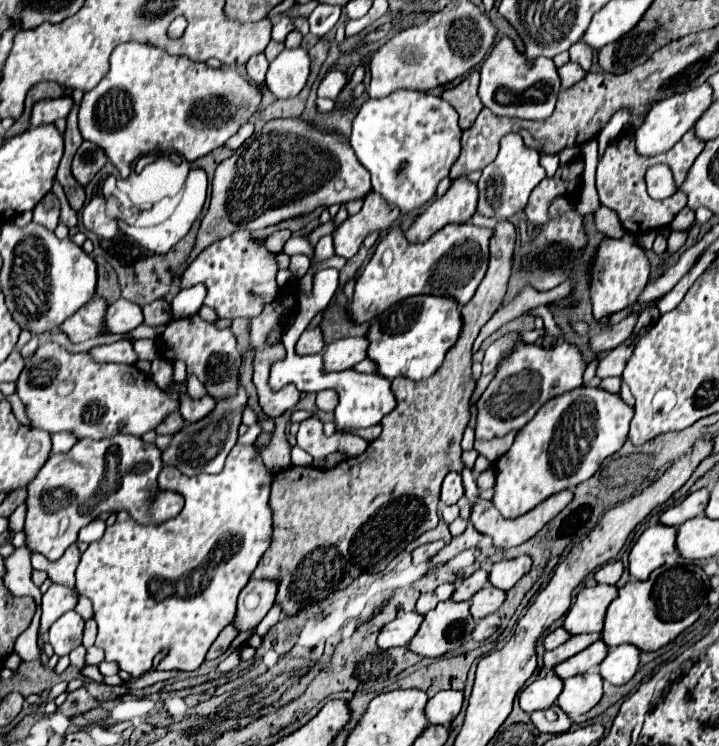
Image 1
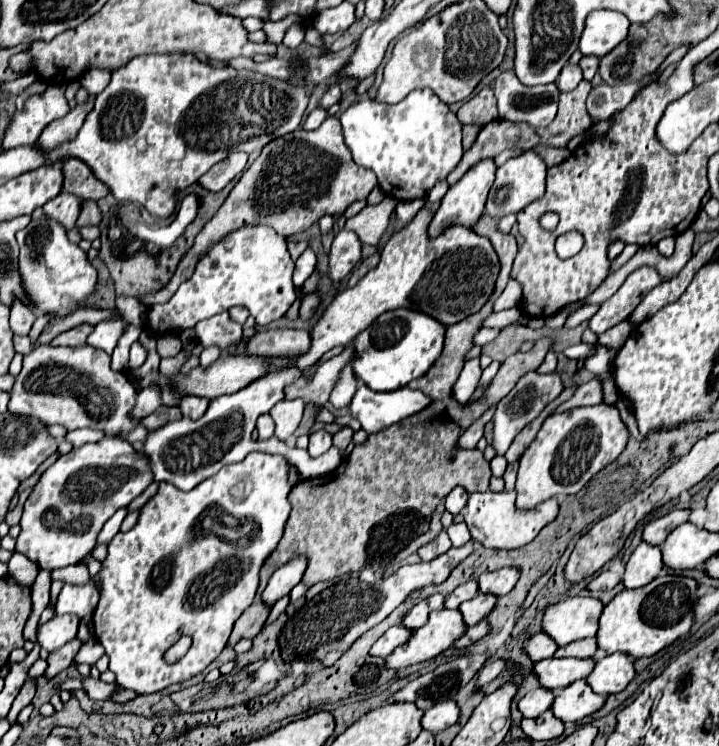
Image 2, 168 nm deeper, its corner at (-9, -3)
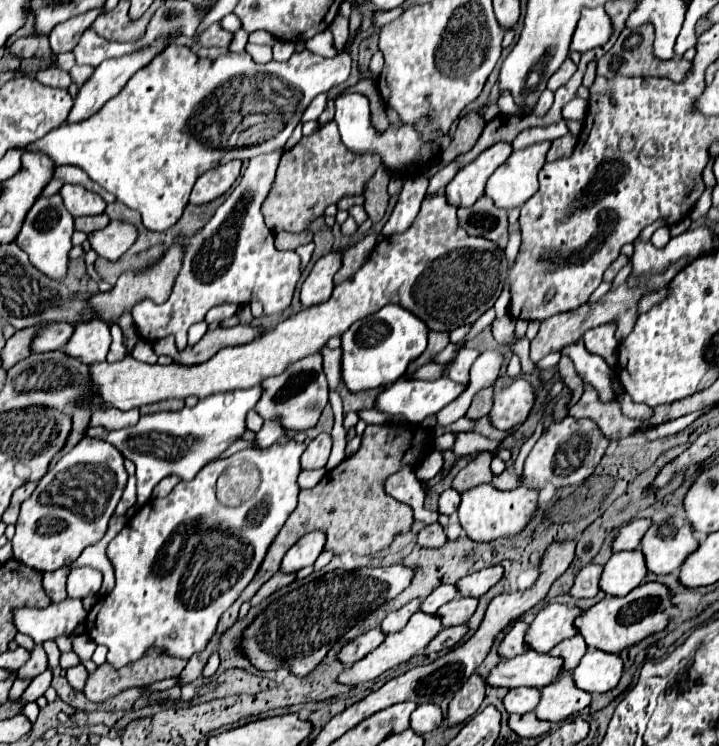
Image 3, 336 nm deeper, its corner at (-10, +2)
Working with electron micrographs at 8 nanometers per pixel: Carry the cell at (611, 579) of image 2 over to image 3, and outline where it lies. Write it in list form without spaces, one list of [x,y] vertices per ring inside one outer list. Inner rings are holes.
[[[588,564],[584,566],[576,578],[574,578],[574,586],[570,588],[570,596],[572,598],[592,598],[598,594],[598,582],[600,582],[600,574],[602,574],[602,566],[596,564]]]

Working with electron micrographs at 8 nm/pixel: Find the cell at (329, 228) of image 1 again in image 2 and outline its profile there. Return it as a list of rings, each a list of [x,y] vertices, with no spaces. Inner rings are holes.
[[[385,197],[379,205],[375,205],[375,207],[367,205],[355,217],[347,219],[344,228],[355,231],[359,235],[361,243],[377,245],[381,235],[389,227],[391,213],[395,211],[395,207],[397,207],[397,199]]]

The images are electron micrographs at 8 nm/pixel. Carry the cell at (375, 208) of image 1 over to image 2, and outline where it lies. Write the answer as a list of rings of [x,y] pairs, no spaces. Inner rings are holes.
[[[341,229],[329,253],[329,275],[335,281],[335,285],[339,285],[341,279],[347,277],[359,261],[361,261],[361,241],[357,233]]]

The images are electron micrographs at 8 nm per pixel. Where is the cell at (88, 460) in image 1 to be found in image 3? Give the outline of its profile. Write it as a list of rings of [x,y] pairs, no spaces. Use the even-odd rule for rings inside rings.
[[[102,438],[80,440],[68,454],[64,454],[56,462],[54,468],[46,472],[46,476],[38,482],[32,496],[22,502],[18,522],[16,522],[16,534],[12,538],[14,558],[40,572],[52,572],[74,562],[84,548],[96,544],[106,534],[108,520],[116,510],[116,504],[122,496],[126,480],[128,480],[128,474],[124,470],[124,458],[112,444],[104,442]]]

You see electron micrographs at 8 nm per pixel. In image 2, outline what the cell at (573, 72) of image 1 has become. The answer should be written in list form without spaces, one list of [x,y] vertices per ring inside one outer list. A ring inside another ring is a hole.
[[[565,65],[557,79],[557,87],[559,91],[573,91],[581,79],[583,79],[583,71],[579,65]]]

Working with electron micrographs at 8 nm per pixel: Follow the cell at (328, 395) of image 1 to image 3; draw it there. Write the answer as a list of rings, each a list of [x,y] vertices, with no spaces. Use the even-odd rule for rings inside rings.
[[[324,346],[324,350],[320,350],[322,354],[322,366],[324,366],[324,374],[328,378],[328,386],[332,390],[340,388],[342,382],[340,382],[340,358],[342,358],[342,350],[336,348],[336,350],[330,350],[328,346]]]

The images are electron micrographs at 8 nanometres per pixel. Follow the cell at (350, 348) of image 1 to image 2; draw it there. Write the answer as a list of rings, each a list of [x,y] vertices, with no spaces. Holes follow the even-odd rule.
[[[347,345],[337,357],[325,361],[317,373],[313,375],[311,381],[307,381],[307,373],[297,379],[293,385],[287,387],[285,391],[285,399],[297,399],[301,397],[305,403],[319,403],[325,405],[333,387],[335,387],[335,379],[339,379],[339,371],[343,371],[345,365],[351,363],[351,345]]]

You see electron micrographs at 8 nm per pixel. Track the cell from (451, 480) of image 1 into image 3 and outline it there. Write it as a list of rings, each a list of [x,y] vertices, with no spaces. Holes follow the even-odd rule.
[[[448,488],[440,494],[440,500],[438,500],[438,512],[440,514],[454,514],[456,512],[456,506],[460,504],[460,494],[454,490],[454,488]]]

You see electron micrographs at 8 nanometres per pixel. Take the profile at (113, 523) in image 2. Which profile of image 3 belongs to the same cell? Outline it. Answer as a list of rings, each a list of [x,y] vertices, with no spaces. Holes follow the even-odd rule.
[[[130,476],[128,478],[128,484],[126,484],[126,490],[122,494],[122,500],[118,502],[118,508],[116,508],[116,514],[122,516],[128,512],[128,508],[132,508],[136,504],[136,478]]]

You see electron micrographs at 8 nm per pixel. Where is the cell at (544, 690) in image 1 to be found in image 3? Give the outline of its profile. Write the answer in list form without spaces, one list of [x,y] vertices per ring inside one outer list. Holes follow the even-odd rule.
[[[514,688],[504,696],[504,708],[508,714],[526,714],[540,702],[540,690],[536,688]]]

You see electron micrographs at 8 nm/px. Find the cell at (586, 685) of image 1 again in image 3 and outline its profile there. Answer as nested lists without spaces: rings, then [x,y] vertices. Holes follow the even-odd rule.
[[[562,674],[556,682],[544,686],[540,694],[542,698],[534,712],[540,720],[548,722],[562,722],[574,712],[586,708],[592,700],[588,692],[574,686],[572,674]]]

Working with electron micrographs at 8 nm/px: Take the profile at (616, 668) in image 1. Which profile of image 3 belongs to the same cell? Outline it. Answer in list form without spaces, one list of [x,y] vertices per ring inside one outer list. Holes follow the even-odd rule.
[[[588,650],[580,664],[572,670],[574,684],[590,694],[612,690],[622,676],[622,660],[618,654],[602,654],[602,650]]]

